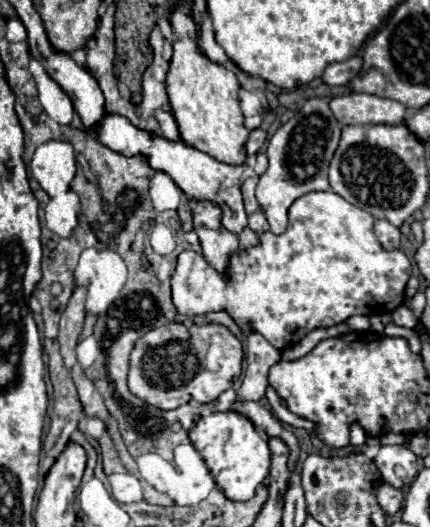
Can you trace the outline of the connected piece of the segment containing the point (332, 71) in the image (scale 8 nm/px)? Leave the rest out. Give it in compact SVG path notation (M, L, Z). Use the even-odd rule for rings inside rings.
M352 56L348 60L344 60L344 62L326 66L326 70L322 74L322 82L328 84L328 86L344 86L354 76L358 76L360 70L362 70L362 58L360 56Z

